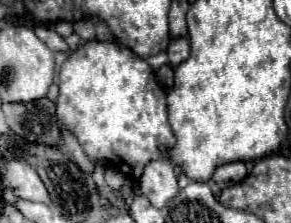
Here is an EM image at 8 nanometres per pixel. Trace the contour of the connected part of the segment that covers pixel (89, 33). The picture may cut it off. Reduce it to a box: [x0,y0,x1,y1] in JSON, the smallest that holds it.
[73,20,96,41]

